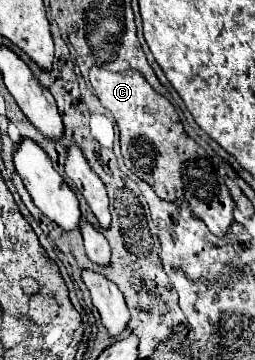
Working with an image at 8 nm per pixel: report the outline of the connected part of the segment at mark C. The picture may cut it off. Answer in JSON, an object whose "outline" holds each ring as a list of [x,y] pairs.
{"outline":[[[91,68],[89,80],[95,96],[115,116],[121,132],[121,154],[127,168],[137,178],[145,180],[161,200],[169,200],[179,208],[189,208],[193,216],[205,222],[211,234],[227,234],[231,222],[235,222],[235,202],[205,150],[183,130],[173,104],[155,92],[137,70],[107,72],[103,68]]]}

